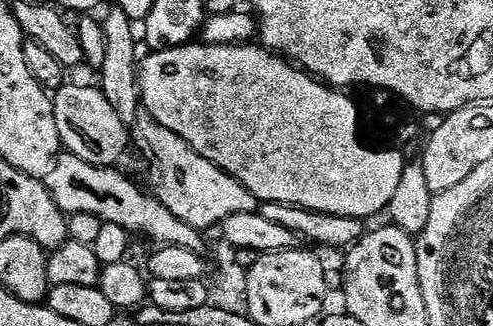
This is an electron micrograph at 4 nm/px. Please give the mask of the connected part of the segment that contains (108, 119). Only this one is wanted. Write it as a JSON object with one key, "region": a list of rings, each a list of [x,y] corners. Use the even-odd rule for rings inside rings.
{"region":[[[96,85],[93,86],[65,86],[58,94],[52,95],[53,115],[59,132],[59,140],[62,147],[72,157],[83,160],[92,166],[116,167],[117,161],[125,154],[125,145],[127,147],[130,145],[131,134],[125,122],[119,118],[119,113],[115,112],[115,108],[108,103],[107,96]]]}

